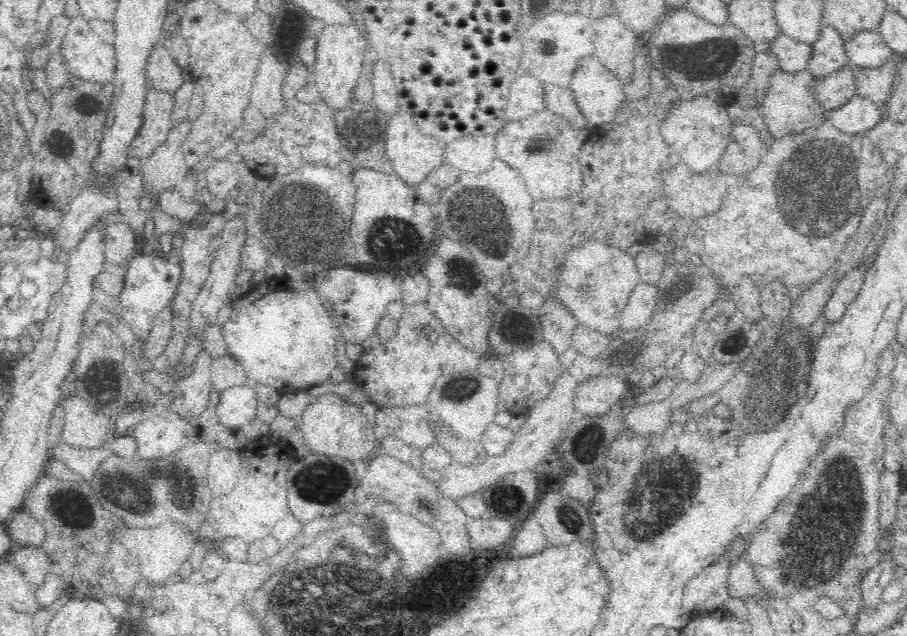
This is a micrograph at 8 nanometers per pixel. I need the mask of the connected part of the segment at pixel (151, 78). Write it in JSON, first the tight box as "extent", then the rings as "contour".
{"extent":[145,41,182,91],"contour":[[[162,41],[156,42],[145,59],[145,74],[148,83],[157,89],[166,88],[165,91],[174,90],[180,86],[182,70],[172,62],[172,56]]]}

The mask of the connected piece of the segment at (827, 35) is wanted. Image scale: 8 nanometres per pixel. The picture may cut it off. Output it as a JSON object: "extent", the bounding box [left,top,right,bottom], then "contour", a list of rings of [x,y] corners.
{"extent":[808,25,849,78],"contour":[[[819,25],[820,36],[816,42],[812,42],[812,54],[808,61],[810,72],[820,78],[840,70],[849,64],[844,50],[844,40],[840,38],[839,32],[830,26]]]}

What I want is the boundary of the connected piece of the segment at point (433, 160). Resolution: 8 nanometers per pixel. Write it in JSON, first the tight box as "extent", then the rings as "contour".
{"extent":[385,130,444,190],"contour":[[[422,130],[420,132],[385,132],[385,157],[392,162],[394,170],[402,176],[411,178],[410,186],[418,190],[432,171],[441,166],[444,155],[438,143]]]}

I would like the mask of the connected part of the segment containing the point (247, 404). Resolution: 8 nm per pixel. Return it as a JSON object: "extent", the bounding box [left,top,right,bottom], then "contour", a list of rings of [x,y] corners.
{"extent":[218,386,256,426],"contour":[[[240,386],[236,390],[226,388],[220,394],[220,404],[218,404],[220,422],[224,426],[228,426],[230,422],[240,424],[242,420],[252,420],[254,418],[254,406],[256,406],[256,400],[254,400],[250,388],[244,388],[244,386]]]}

